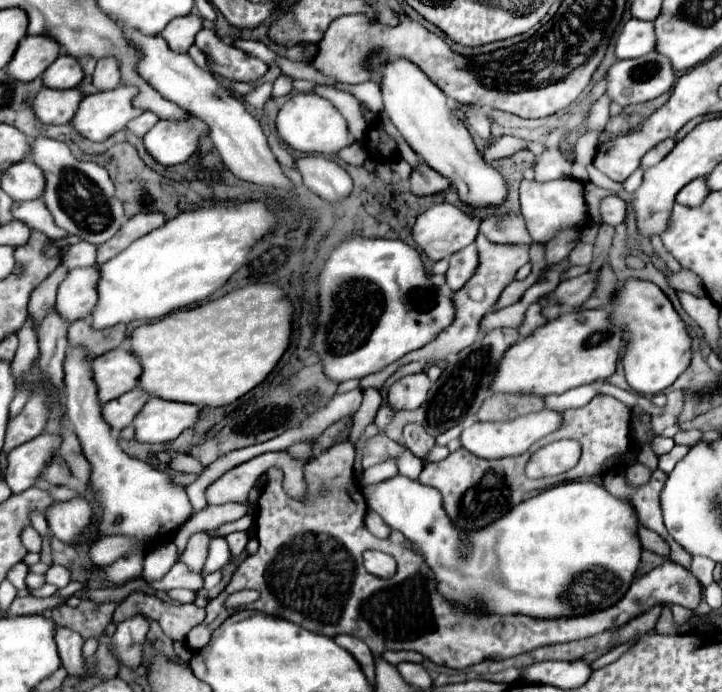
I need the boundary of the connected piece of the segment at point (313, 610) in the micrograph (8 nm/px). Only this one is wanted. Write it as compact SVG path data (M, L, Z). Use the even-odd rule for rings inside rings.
M346 440L306 464L306 498L302 502L284 492L282 472L276 468L268 472L268 484L258 500L256 516L256 536L260 540L258 554L248 556L234 572L230 584L208 602L204 622L192 628L186 636L186 644L192 652L204 648L222 620L234 614L234 608L224 606L226 598L232 592L246 588L260 592L260 598L250 604L254 610L286 618L322 636L334 638L338 634L348 634L360 638L368 644L374 658L380 658L386 650L414 650L434 664L482 662L486 658L516 656L544 644L580 640L608 628L624 626L656 604L680 604L688 610L700 606L700 582L688 568L670 560L636 578L624 598L614 606L584 616L500 616L490 614L484 608L466 608L462 602L452 602L436 590L434 572L400 532L394 530L388 538L380 540L364 528L365 499L358 490L361 487L352 482L354 456L356 450L352 442ZM324 486L328 486L324 498L314 496L316 488ZM364 550L390 554L398 562L396 574L392 578L368 574L362 562Z

